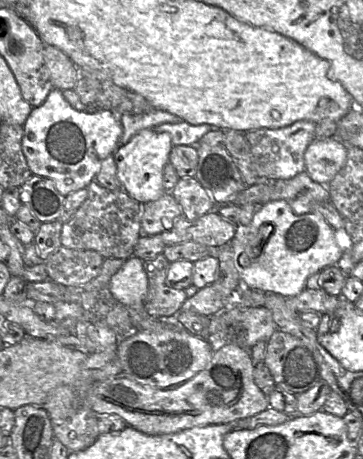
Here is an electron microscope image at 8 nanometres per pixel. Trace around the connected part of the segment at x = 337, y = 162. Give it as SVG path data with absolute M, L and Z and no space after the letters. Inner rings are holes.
M335 137L315 138L307 147L304 160L311 179L327 187L346 163L346 144Z

